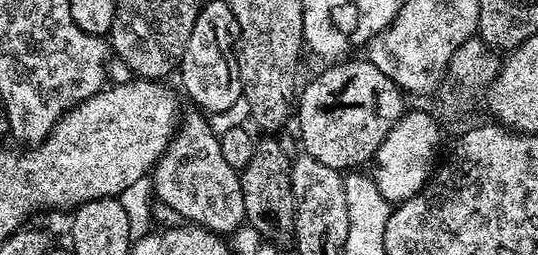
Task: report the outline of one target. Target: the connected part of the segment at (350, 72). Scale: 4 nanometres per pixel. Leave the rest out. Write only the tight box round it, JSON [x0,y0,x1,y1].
[295,58,407,170]

